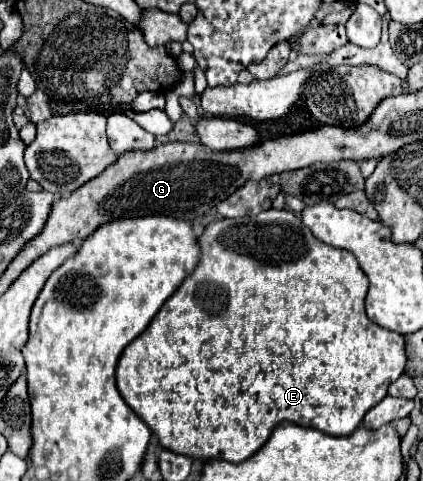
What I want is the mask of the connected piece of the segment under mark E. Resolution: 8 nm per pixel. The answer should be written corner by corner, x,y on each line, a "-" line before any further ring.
267,209
263,213
271,213
271,215
219,219
219,221
211,221
205,227
203,235
197,239
201,257
195,271
165,301
165,305
159,309
151,325
125,347
117,363
117,387
121,387
121,395
125,397
125,403
149,425
149,429
159,437
159,443
163,447
175,453
183,453
191,459
201,459
201,461
223,459
231,463
241,463
249,459
271,437
273,429
281,421
299,423
303,427
315,427
333,437
349,435
353,429
361,425
363,415
387,395
389,383
393,383
393,379
399,379
399,375
403,375
407,367
405,337
371,323
365,313
363,301
365,301
369,281
361,271
361,267
357,265
357,259
349,251
329,247
319,239
315,239
311,231
301,223
301,219
297,215
291,215
291,211

